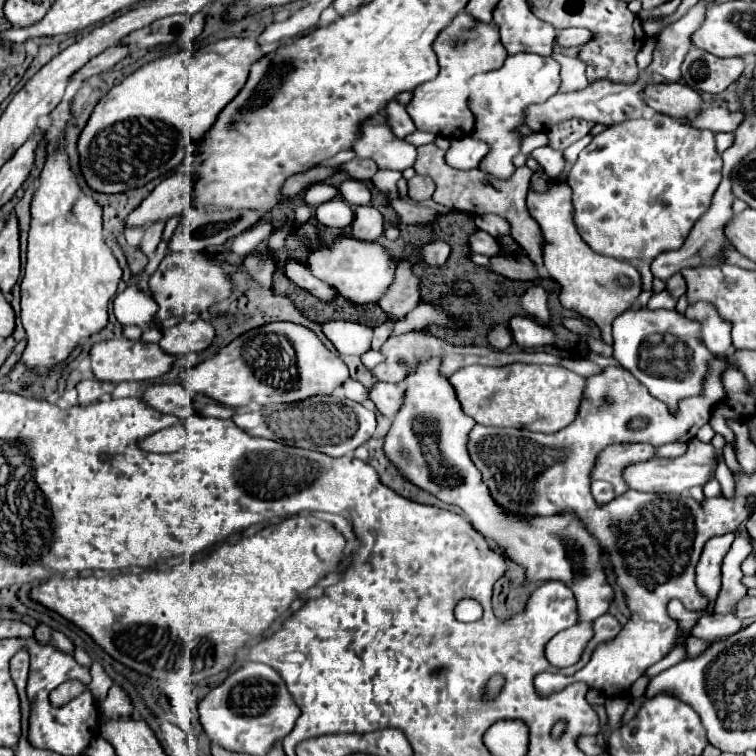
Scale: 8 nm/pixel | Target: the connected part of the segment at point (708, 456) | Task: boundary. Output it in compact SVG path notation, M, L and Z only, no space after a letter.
M697 437L689 441L689 449L685 455L675 457L675 459L649 459L641 463L633 463L623 469L623 481L627 483L629 489L635 491L645 491L645 493L683 493L695 485L703 485L705 479L711 477L711 469L715 467L715 457L717 451L711 443L703 443Z

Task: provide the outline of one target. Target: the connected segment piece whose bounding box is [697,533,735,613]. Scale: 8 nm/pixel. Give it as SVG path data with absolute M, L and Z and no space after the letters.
M727 533L723 537L711 537L705 543L701 559L697 563L697 589L707 599L707 607L701 609L703 613L713 613L715 603L721 591L721 561L729 551L735 535Z

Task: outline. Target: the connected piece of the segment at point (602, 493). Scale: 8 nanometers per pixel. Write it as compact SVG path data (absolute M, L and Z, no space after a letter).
M597 481L597 485L595 485L595 501L597 503L607 503L613 497L615 497L613 485L611 483L605 483L605 481Z

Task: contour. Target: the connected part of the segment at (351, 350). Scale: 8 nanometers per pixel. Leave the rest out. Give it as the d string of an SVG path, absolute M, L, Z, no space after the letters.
M329 321L321 325L321 331L341 355L361 355L371 349L373 331L365 325L349 321Z

